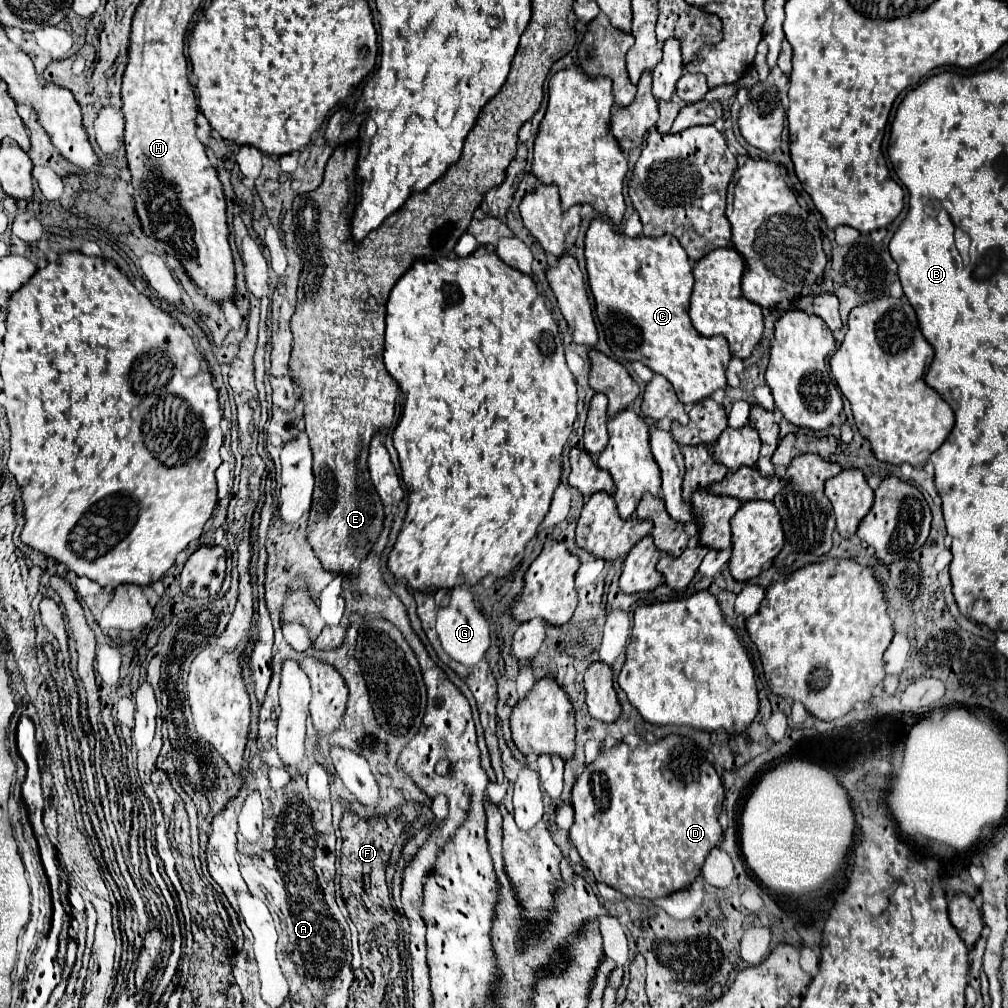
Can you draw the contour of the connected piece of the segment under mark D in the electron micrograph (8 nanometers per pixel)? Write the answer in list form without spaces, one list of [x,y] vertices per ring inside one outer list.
[[[668,735],[656,743],[640,741],[634,749],[628,743],[618,743],[586,765],[572,787],[576,815],[570,827],[570,841],[598,883],[606,883],[630,899],[642,897],[654,901],[688,889],[700,877],[706,855],[718,845],[722,835],[718,823],[722,801],[722,779],[708,761],[708,753],[692,739]]]

